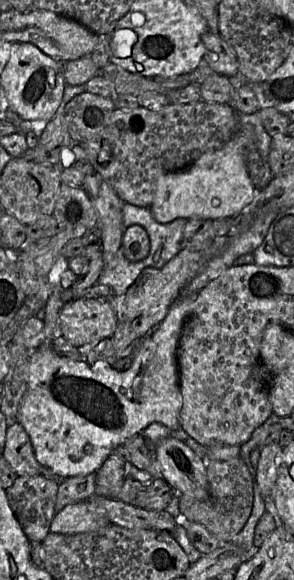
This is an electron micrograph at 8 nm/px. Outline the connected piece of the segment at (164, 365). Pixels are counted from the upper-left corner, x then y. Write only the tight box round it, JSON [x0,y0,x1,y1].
[17,285,196,479]

